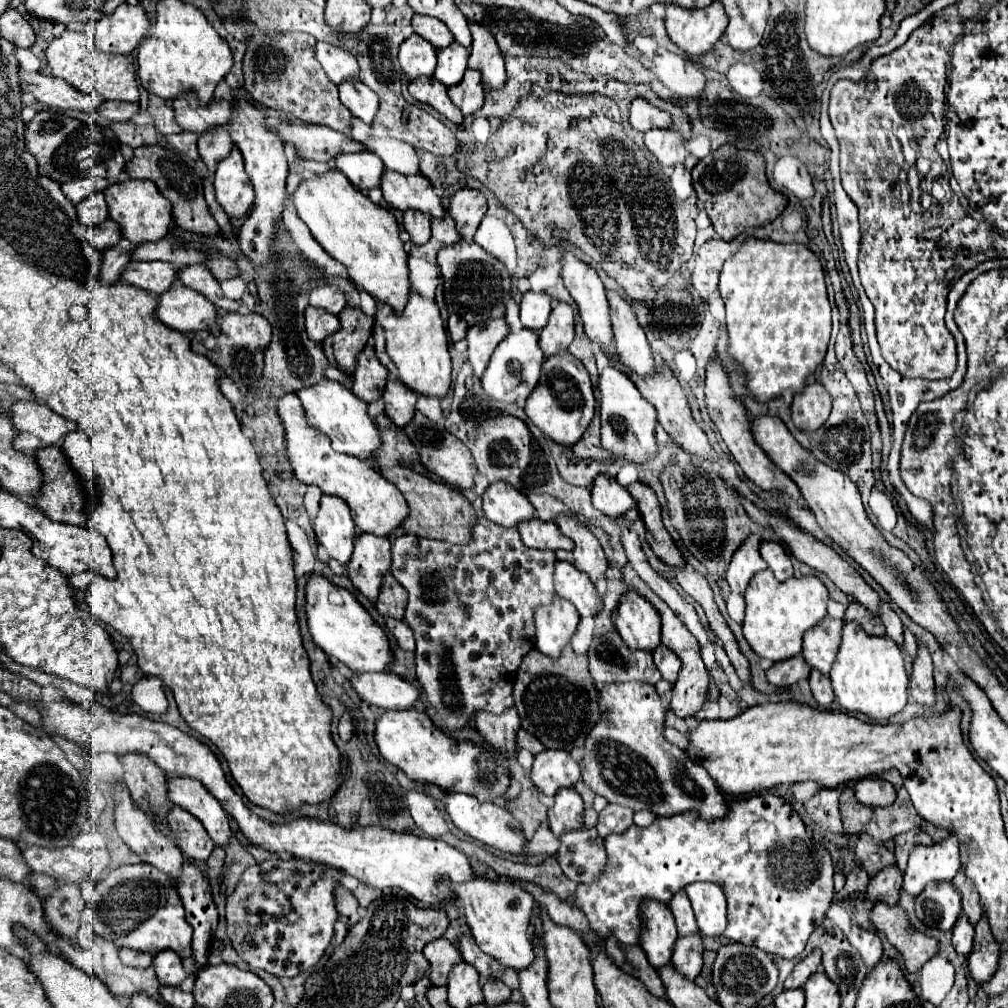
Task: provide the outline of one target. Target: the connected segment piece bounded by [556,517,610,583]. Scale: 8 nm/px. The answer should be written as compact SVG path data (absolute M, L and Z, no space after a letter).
M558 517L560 531L574 541L574 567L590 577L596 583L600 577L606 575L610 563L604 555L604 549L596 535L588 531L576 517Z

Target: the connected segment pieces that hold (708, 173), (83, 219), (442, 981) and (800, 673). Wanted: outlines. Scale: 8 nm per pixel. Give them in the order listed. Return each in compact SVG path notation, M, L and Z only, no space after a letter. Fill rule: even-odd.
M722 145L708 153L692 169L692 185L698 199L704 203L714 231L724 239L732 241L750 227L762 227L780 217L786 209L786 197L776 193L764 175L764 159L758 153L736 149L734 145Z
M102 191L92 193L82 203L78 203L76 211L78 211L80 223L86 225L86 227L96 227L96 225L102 225L106 219L110 219L108 205L104 201L104 193Z
M440 937L436 941L430 941L424 947L424 957L430 963L430 981L432 985L446 985L448 981L448 969L452 969L452 965L456 965L460 959L458 947L452 945L448 939Z
M794 657L790 661L780 661L774 663L768 671L766 671L766 679L770 685L776 687L792 687L802 679L810 677L810 667L806 665L806 661L802 661L802 657Z

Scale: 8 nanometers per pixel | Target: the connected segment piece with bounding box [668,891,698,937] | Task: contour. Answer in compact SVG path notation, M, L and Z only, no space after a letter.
M684 891L676 893L668 907L670 907L670 911L674 913L674 919L676 919L678 935L680 935L680 937L698 933L698 925L696 925L696 919L694 919L694 913L692 913L690 901L688 901L688 897L686 897Z

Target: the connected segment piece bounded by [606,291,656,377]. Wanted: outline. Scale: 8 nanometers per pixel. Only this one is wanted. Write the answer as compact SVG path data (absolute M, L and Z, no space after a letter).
M610 291L606 295L608 295L608 303L610 303L614 345L616 345L620 363L626 369L630 369L632 373L636 373L638 377L650 377L656 371L656 361L650 351L648 339L636 321L636 315L634 315L630 303L614 291Z

